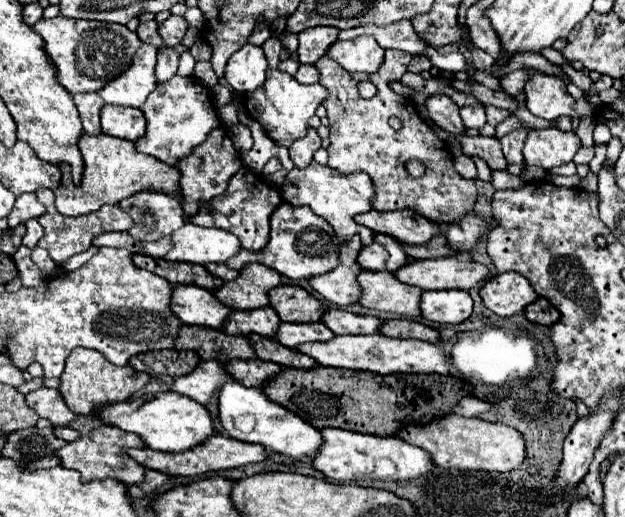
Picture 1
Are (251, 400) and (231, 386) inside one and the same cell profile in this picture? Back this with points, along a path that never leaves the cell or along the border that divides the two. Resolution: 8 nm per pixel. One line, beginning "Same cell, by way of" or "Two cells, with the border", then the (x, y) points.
Same cell, by way of (241, 393)

